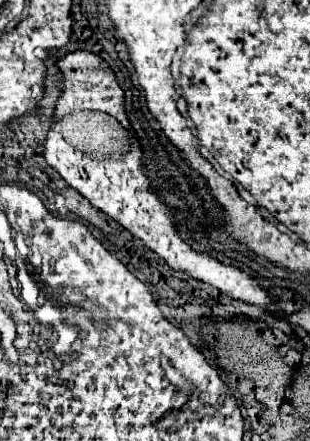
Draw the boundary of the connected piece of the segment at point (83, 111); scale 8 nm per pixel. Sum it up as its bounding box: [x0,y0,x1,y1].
[41,50,273,310]

